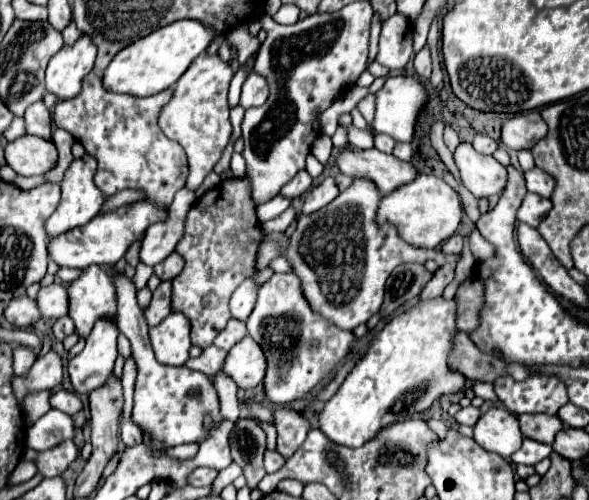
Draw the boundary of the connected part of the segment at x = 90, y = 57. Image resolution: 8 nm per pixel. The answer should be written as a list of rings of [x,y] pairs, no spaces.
[[[82,35],[72,47],[62,47],[48,63],[46,89],[58,99],[72,99],[82,89],[82,79],[92,71],[96,47],[90,37]]]

